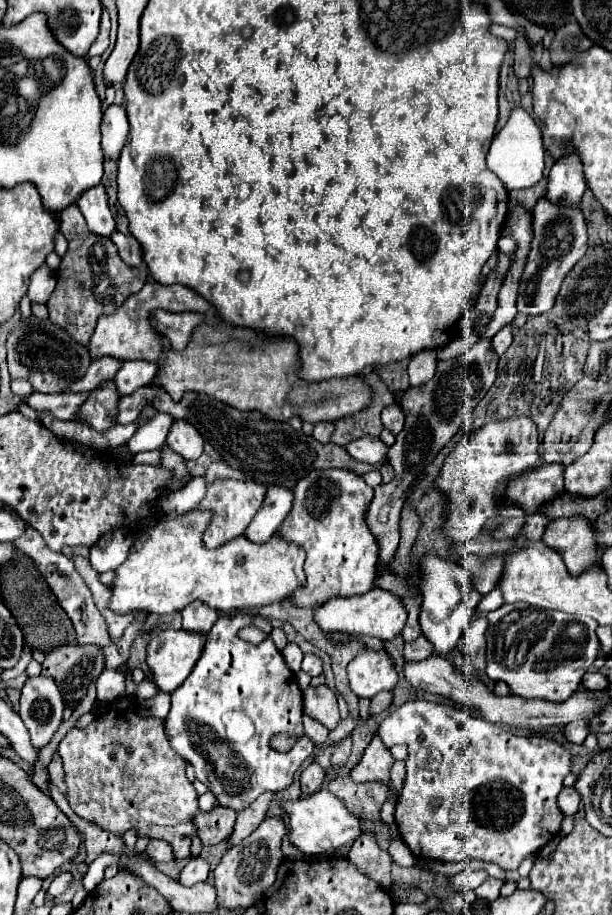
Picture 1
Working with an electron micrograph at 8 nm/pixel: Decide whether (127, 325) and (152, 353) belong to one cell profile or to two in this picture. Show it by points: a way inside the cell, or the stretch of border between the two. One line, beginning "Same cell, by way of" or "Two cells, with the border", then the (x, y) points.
Same cell, by way of (134, 342)

